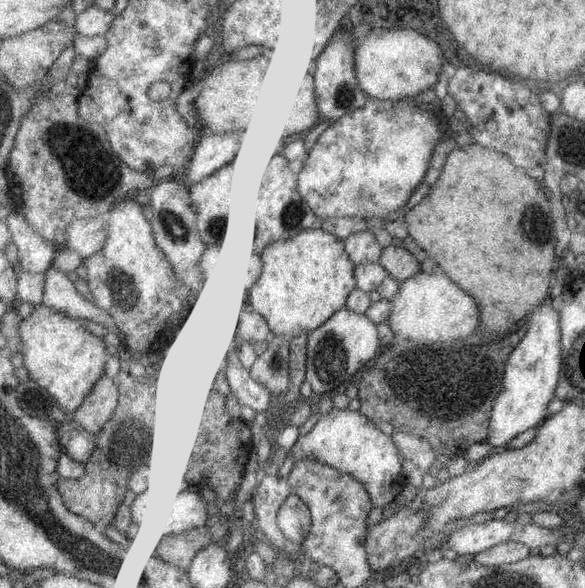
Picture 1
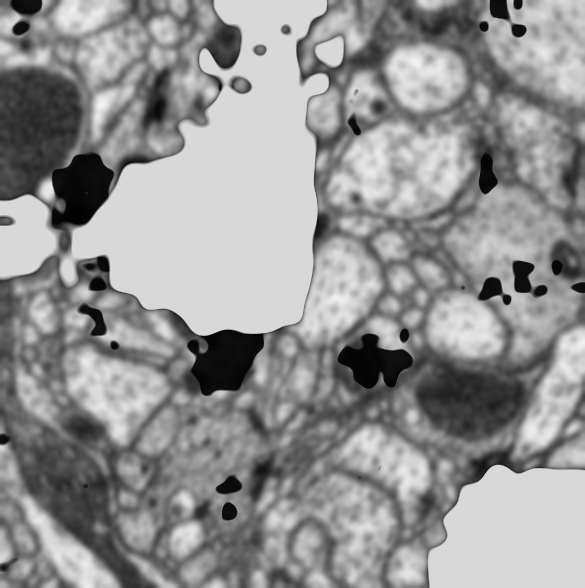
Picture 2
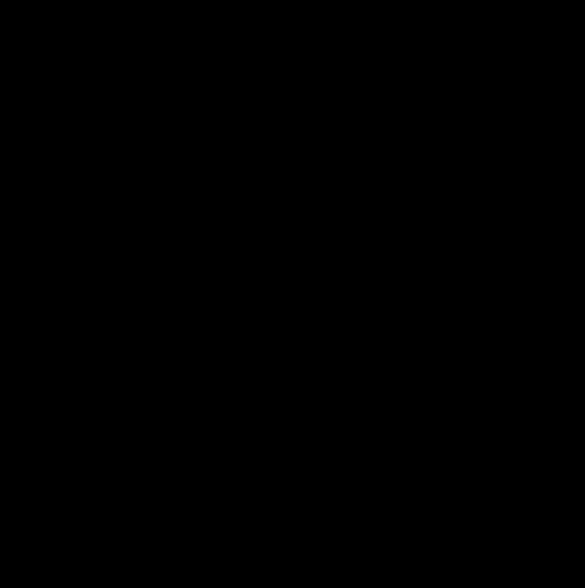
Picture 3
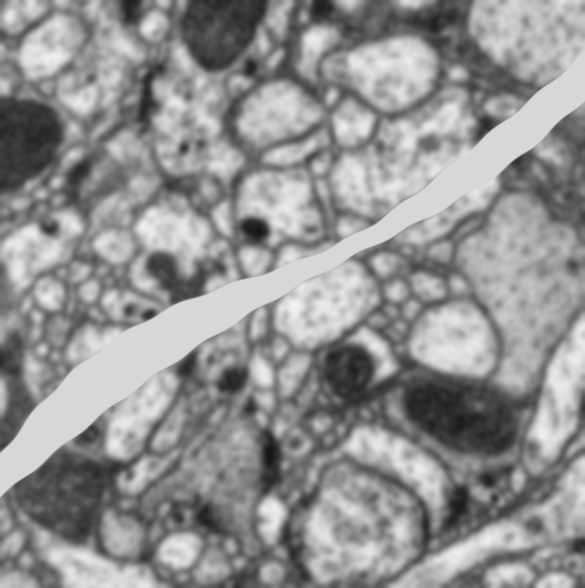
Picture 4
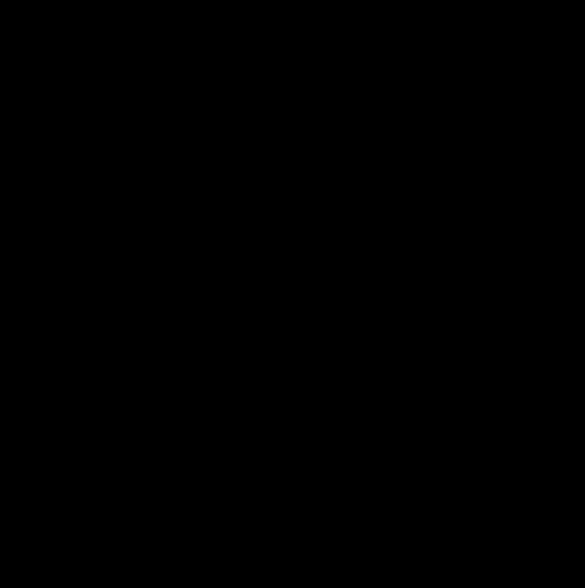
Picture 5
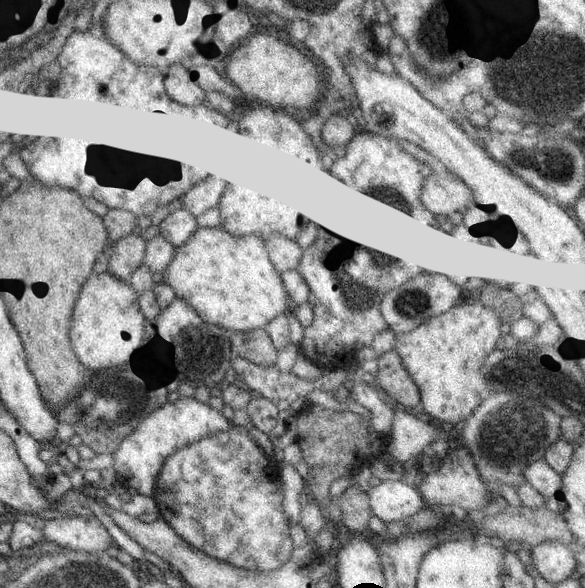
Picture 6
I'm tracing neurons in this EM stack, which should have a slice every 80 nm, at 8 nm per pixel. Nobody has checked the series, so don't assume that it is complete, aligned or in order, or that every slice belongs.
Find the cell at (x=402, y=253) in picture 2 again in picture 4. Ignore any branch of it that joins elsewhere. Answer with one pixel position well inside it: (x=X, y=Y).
(x=390, y=266)

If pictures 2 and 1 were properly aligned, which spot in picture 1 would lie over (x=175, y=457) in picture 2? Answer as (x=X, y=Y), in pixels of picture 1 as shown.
(x=119, y=425)

